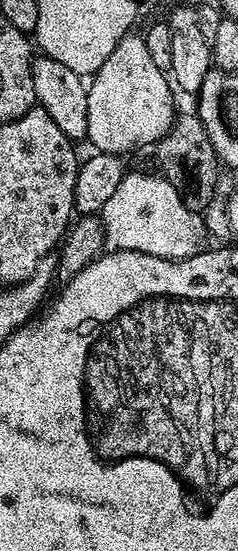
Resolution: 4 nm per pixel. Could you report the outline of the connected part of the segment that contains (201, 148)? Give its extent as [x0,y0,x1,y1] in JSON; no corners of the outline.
[157,111,220,213]

